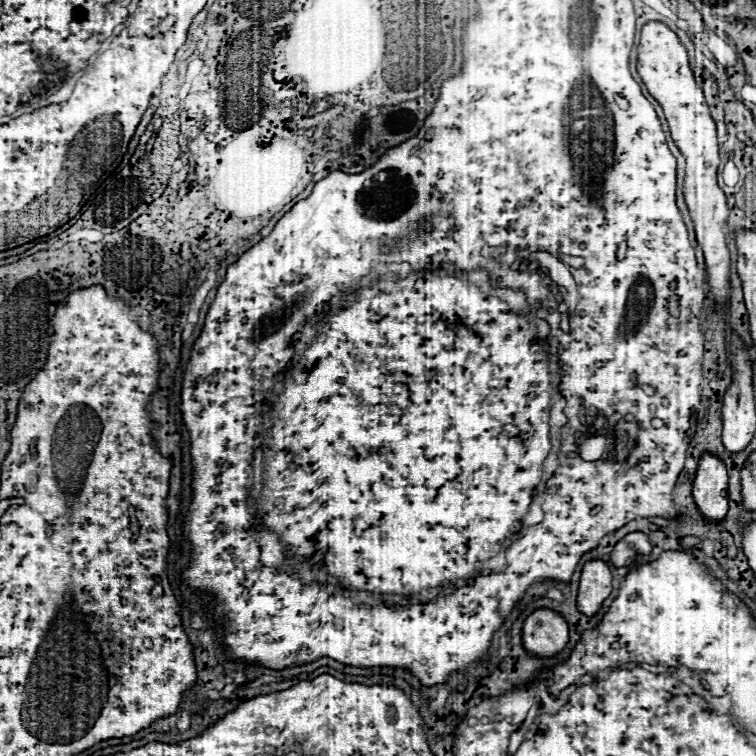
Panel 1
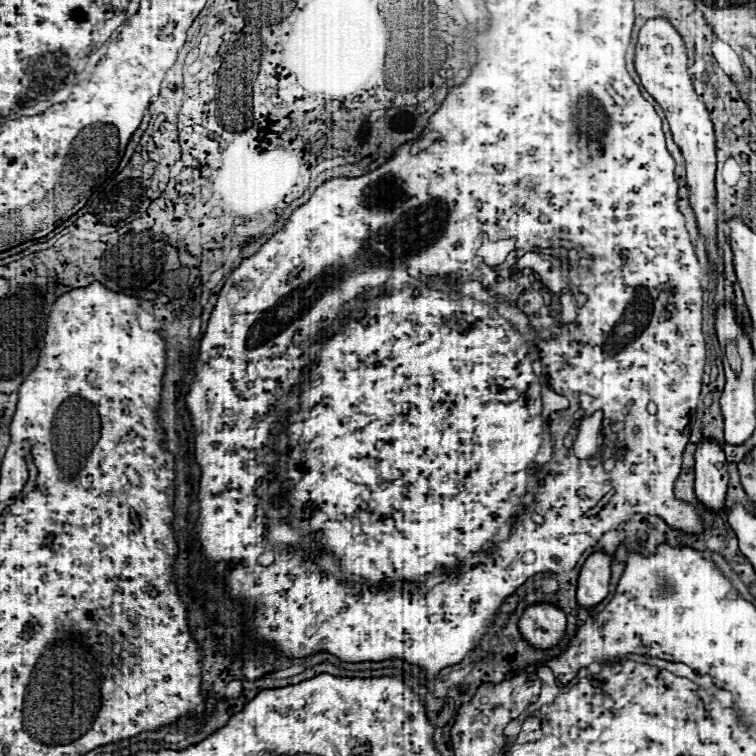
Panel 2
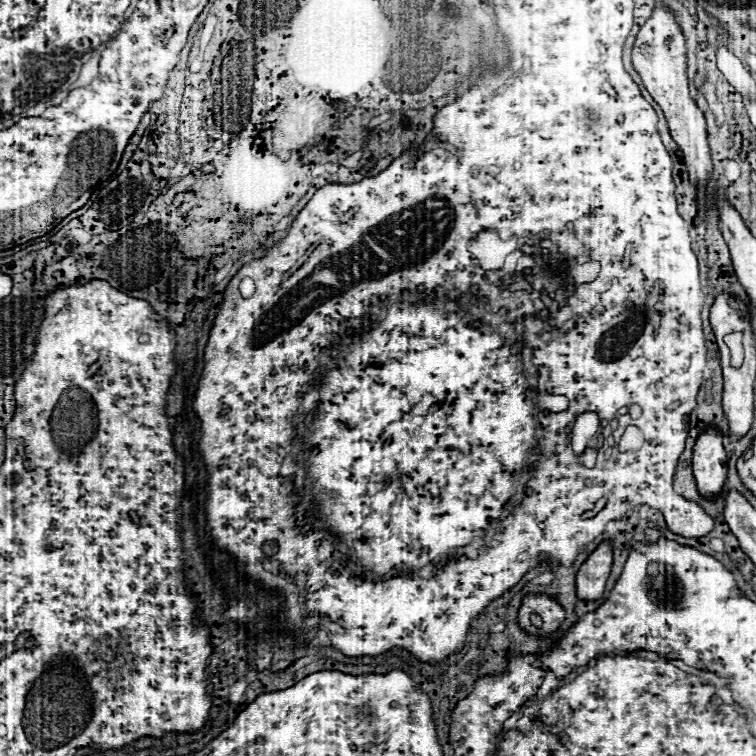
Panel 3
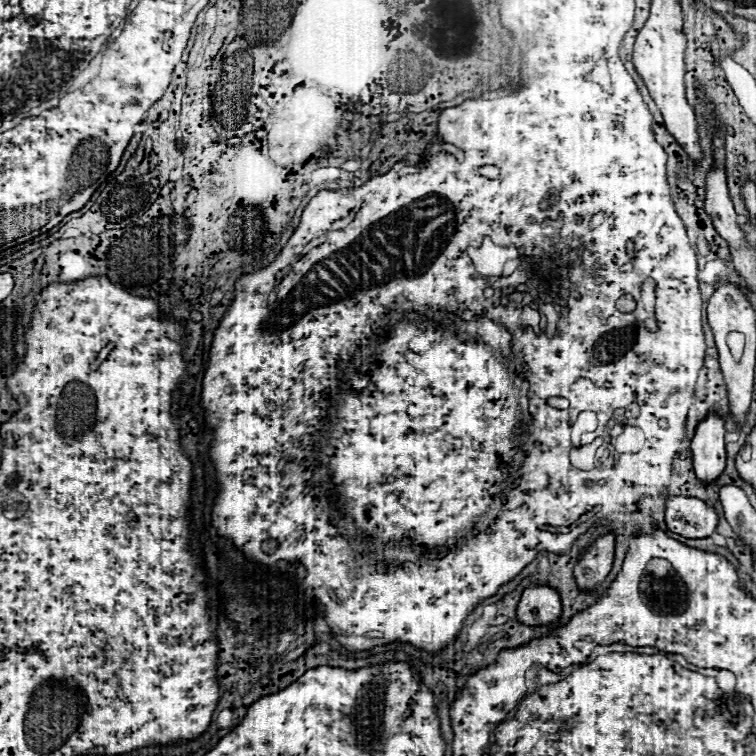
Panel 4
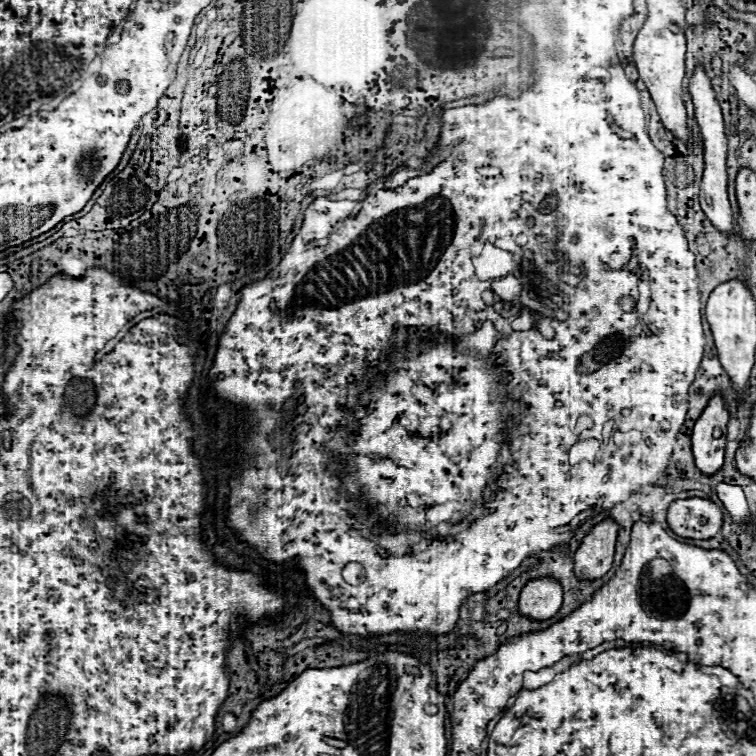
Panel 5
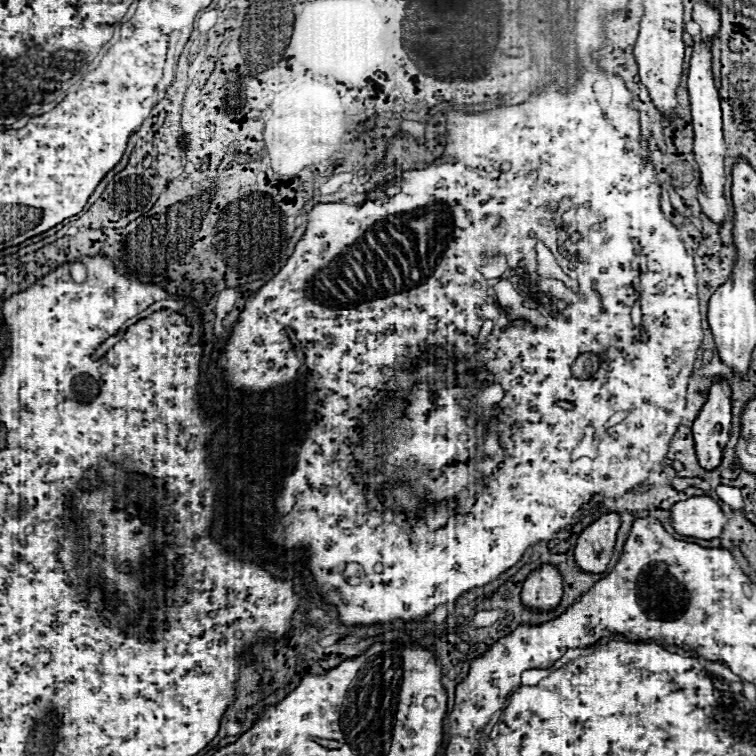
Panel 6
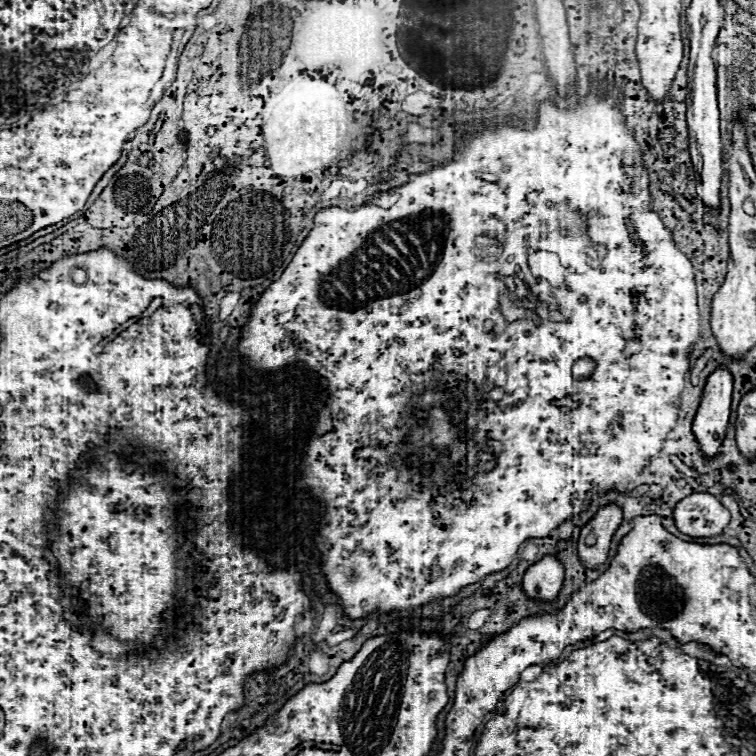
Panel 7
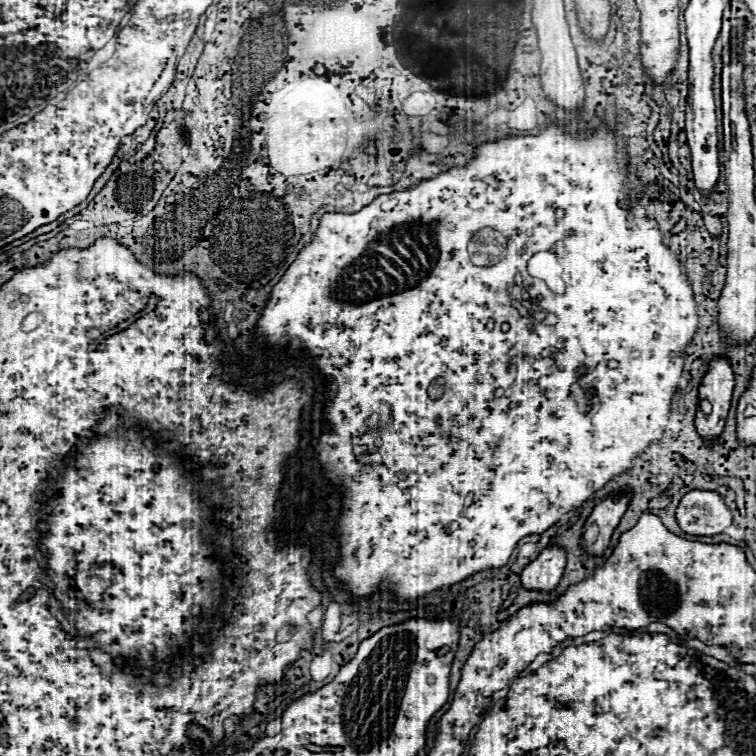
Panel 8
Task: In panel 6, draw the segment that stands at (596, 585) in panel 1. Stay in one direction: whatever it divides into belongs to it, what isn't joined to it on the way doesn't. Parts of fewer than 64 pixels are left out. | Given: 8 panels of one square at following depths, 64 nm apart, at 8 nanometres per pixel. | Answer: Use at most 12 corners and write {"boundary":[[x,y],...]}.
{"boundary":[[606,512],[582,530],[576,564],[584,572],[608,568],[618,512]]}

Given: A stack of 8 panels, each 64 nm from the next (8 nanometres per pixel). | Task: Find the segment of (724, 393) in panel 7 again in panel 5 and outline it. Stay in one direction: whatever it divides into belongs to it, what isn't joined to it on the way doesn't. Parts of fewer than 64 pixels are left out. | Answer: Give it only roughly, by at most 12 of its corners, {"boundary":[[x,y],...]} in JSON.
{"boundary":[[714,394],[694,424],[692,450],[706,476],[724,464],[728,414]]}

